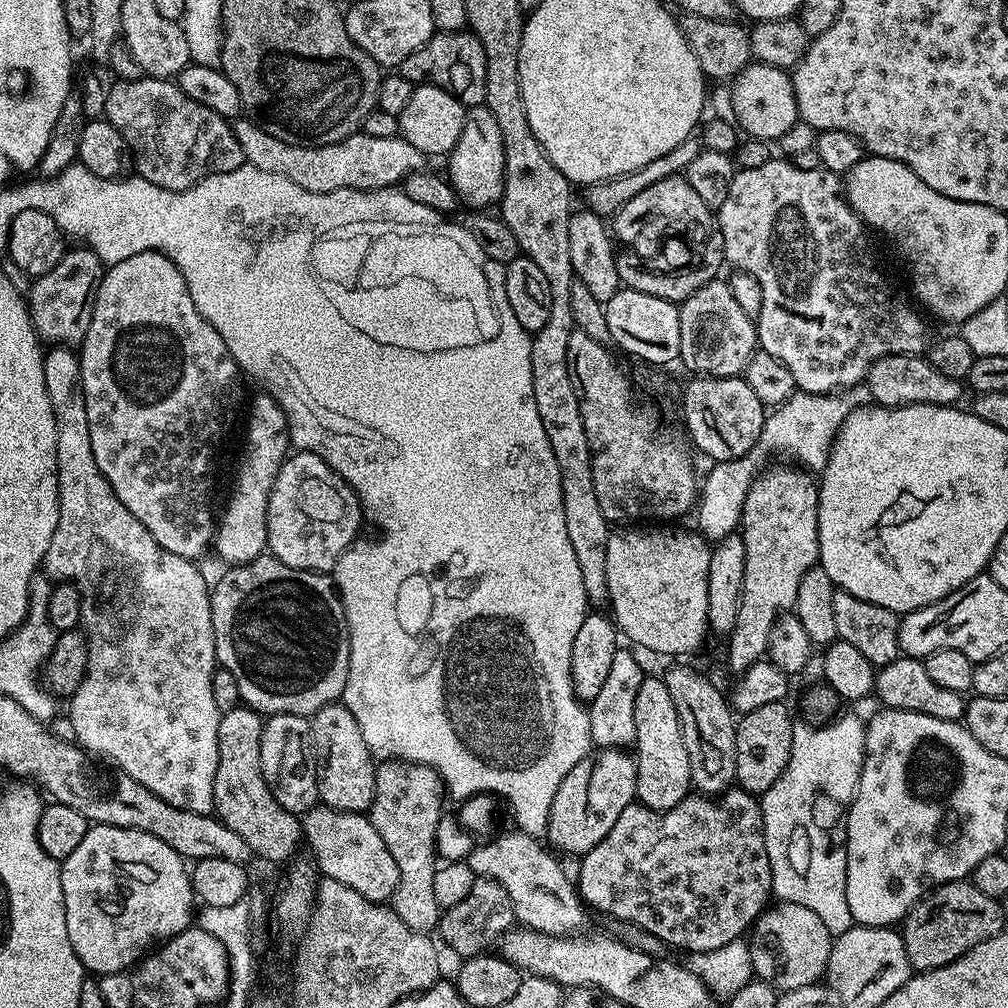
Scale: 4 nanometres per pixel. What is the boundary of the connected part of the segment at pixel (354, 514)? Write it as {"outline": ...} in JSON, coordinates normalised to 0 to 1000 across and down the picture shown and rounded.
{"outline":[[[294,446],[283,455],[282,461],[276,466],[268,488],[264,512],[265,547],[273,552],[276,558],[292,565],[325,569],[332,564],[337,551],[353,539],[358,531],[357,516],[361,515],[361,505],[357,502],[357,493],[353,491],[353,487],[330,464],[323,462],[323,458],[315,454],[315,450]]]}

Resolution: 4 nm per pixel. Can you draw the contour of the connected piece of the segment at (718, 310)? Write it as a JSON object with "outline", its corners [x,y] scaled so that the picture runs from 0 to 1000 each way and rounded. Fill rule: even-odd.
{"outline":[[[721,277],[700,280],[673,305],[673,323],[677,326],[674,360],[692,373],[724,375],[738,370],[744,355],[752,348],[750,323],[747,314],[733,306]]]}

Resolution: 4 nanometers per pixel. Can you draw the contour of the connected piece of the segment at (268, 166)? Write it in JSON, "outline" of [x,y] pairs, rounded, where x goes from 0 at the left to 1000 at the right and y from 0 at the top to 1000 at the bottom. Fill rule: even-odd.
{"outline":[[[238,117],[233,120],[234,136],[236,143],[240,145],[243,160],[252,164],[256,169],[268,169],[272,173],[280,173],[280,177],[288,177],[288,181],[296,181],[300,188],[309,190],[330,190],[331,188],[375,188],[376,187],[388,187],[396,184],[409,171],[418,170],[422,166],[423,157],[407,141],[396,134],[391,137],[367,137],[360,133],[343,136],[339,141],[330,143],[289,143],[280,141],[280,137],[272,137],[262,127],[259,127],[249,117]]]}

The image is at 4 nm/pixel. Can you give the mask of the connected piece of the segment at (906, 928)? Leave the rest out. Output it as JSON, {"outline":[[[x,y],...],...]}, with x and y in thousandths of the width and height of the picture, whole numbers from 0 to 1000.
{"outline":[[[959,872],[947,873],[924,882],[895,914],[899,950],[906,965],[931,962],[931,958],[938,958],[954,950],[954,946],[972,935],[978,935],[978,931],[986,931],[997,924],[996,905],[992,902],[992,896],[989,891],[979,890]]]}

